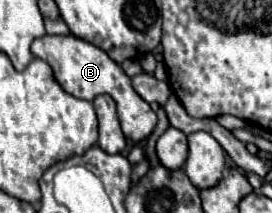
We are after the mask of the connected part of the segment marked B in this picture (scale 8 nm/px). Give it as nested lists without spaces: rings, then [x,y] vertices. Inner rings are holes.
[[[44,35],[40,39],[36,39],[32,43],[32,53],[34,57],[46,61],[52,71],[54,71],[54,79],[60,83],[60,87],[80,99],[92,101],[96,95],[108,93],[114,101],[116,101],[116,109],[118,109],[118,117],[120,117],[120,125],[122,131],[128,139],[140,143],[144,141],[156,127],[156,113],[150,109],[150,105],[134,91],[132,87],[132,79],[124,73],[124,69],[112,61],[102,49],[94,47],[92,43],[78,39],[74,35]]]

